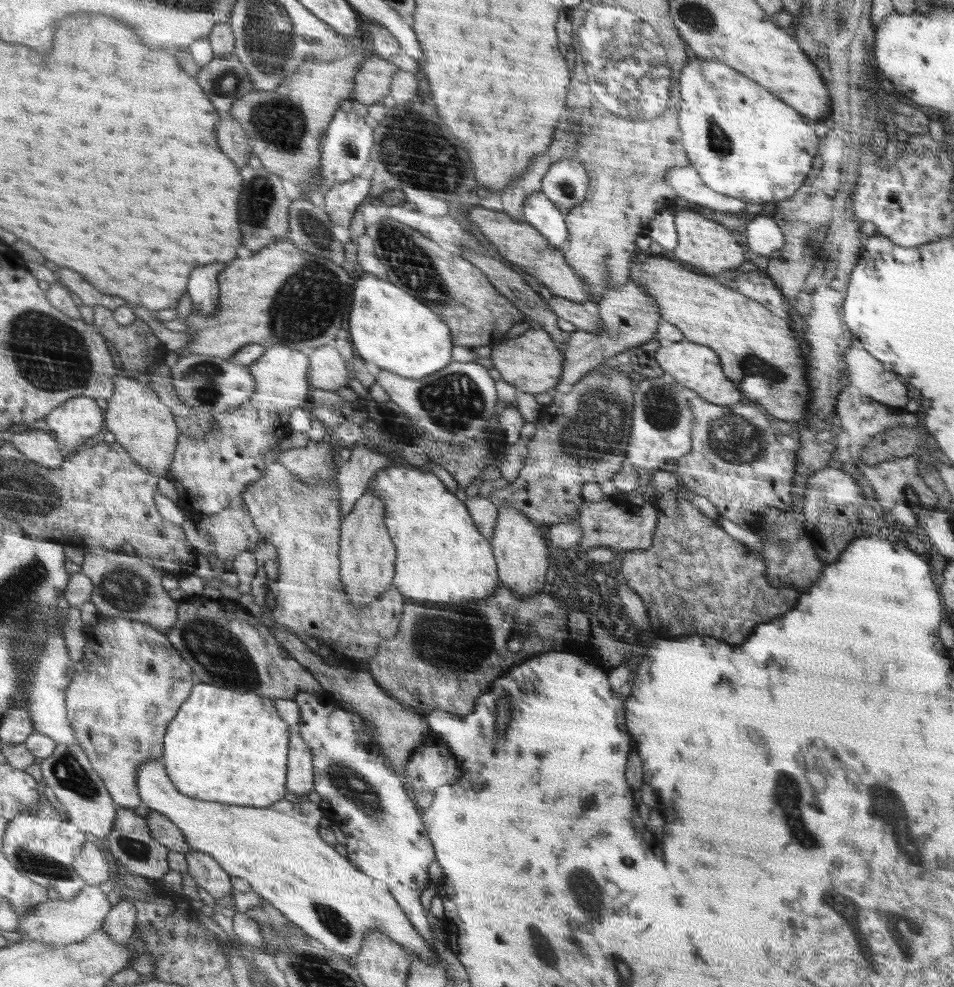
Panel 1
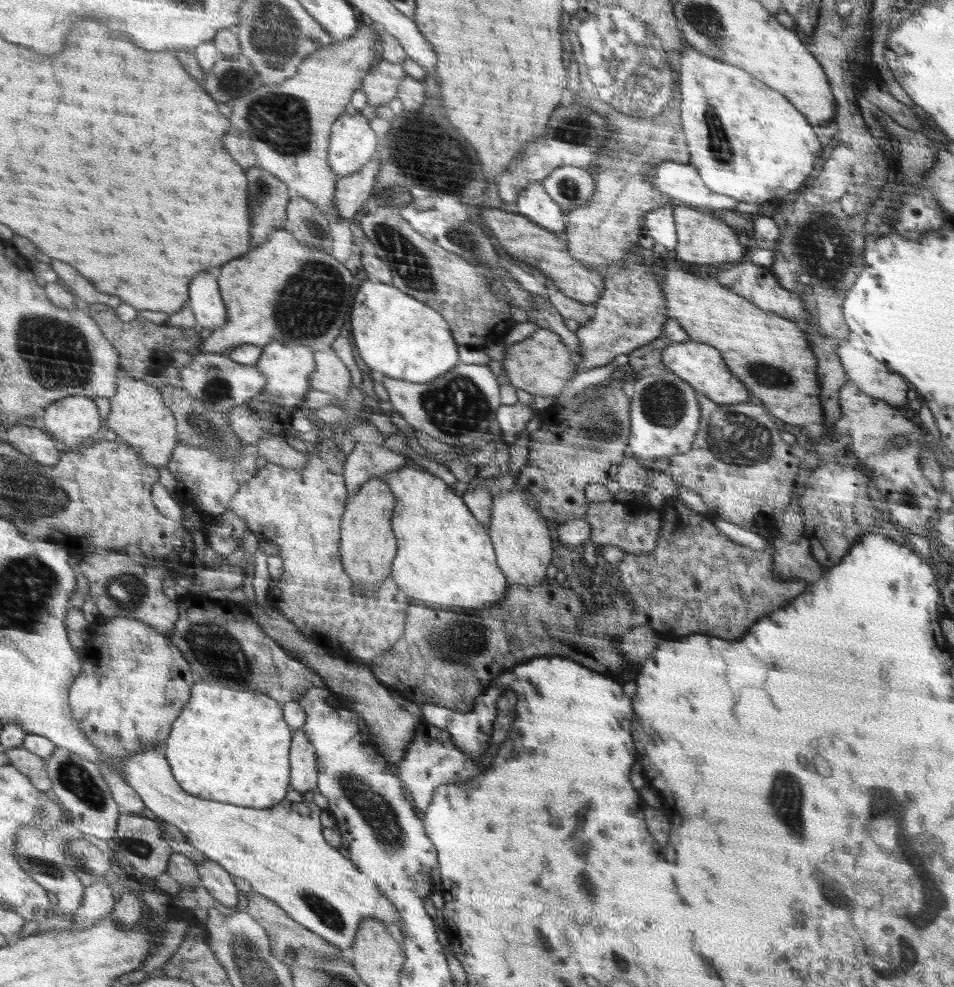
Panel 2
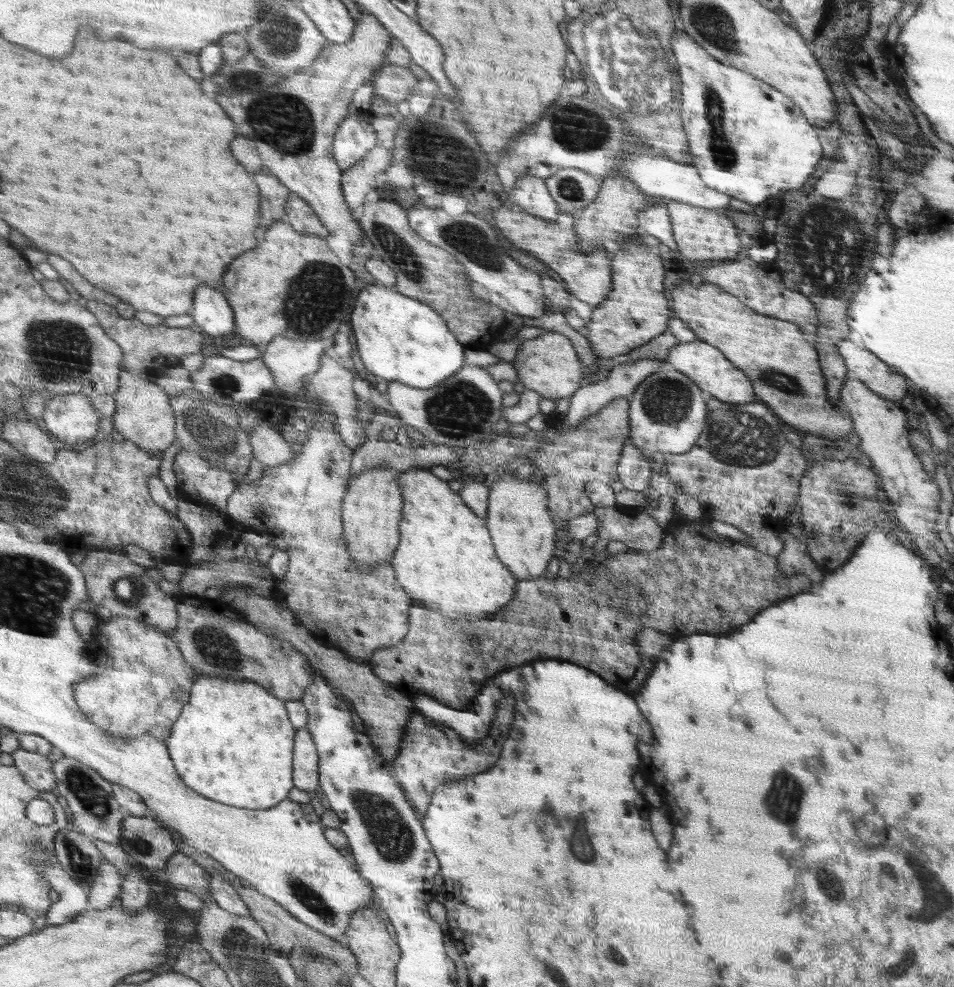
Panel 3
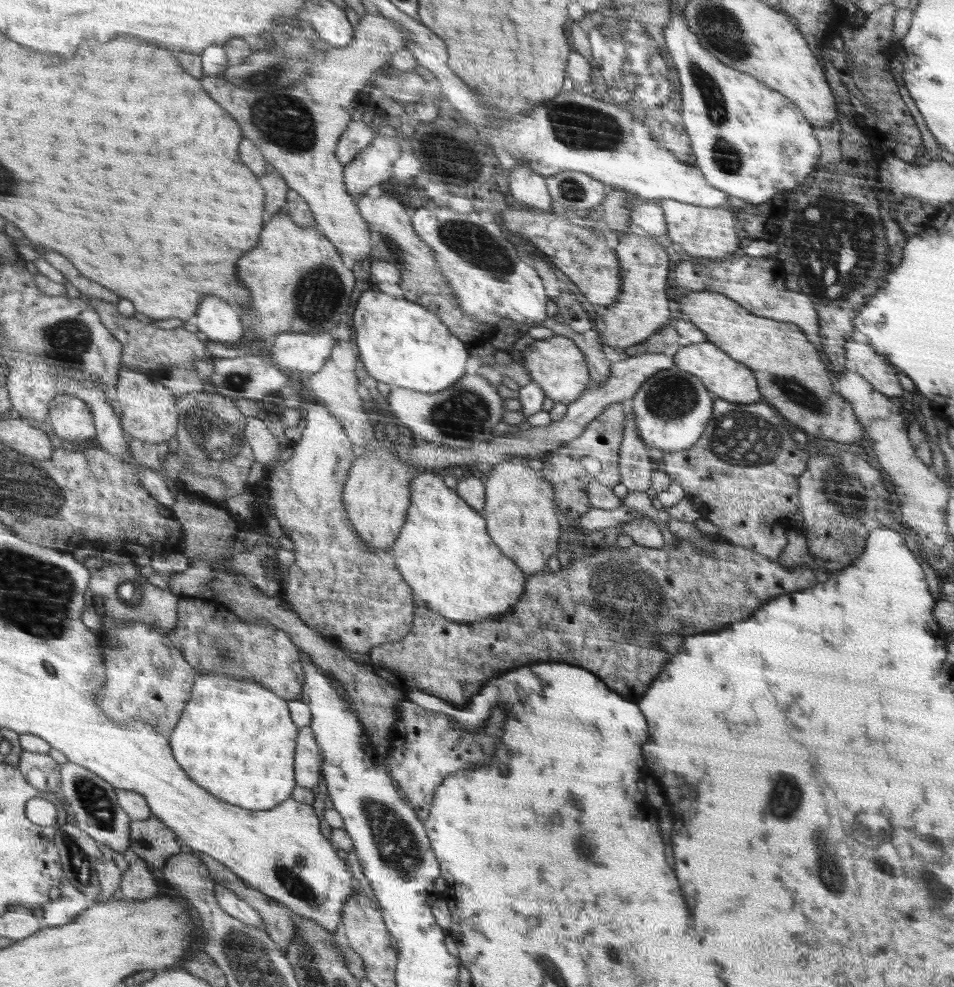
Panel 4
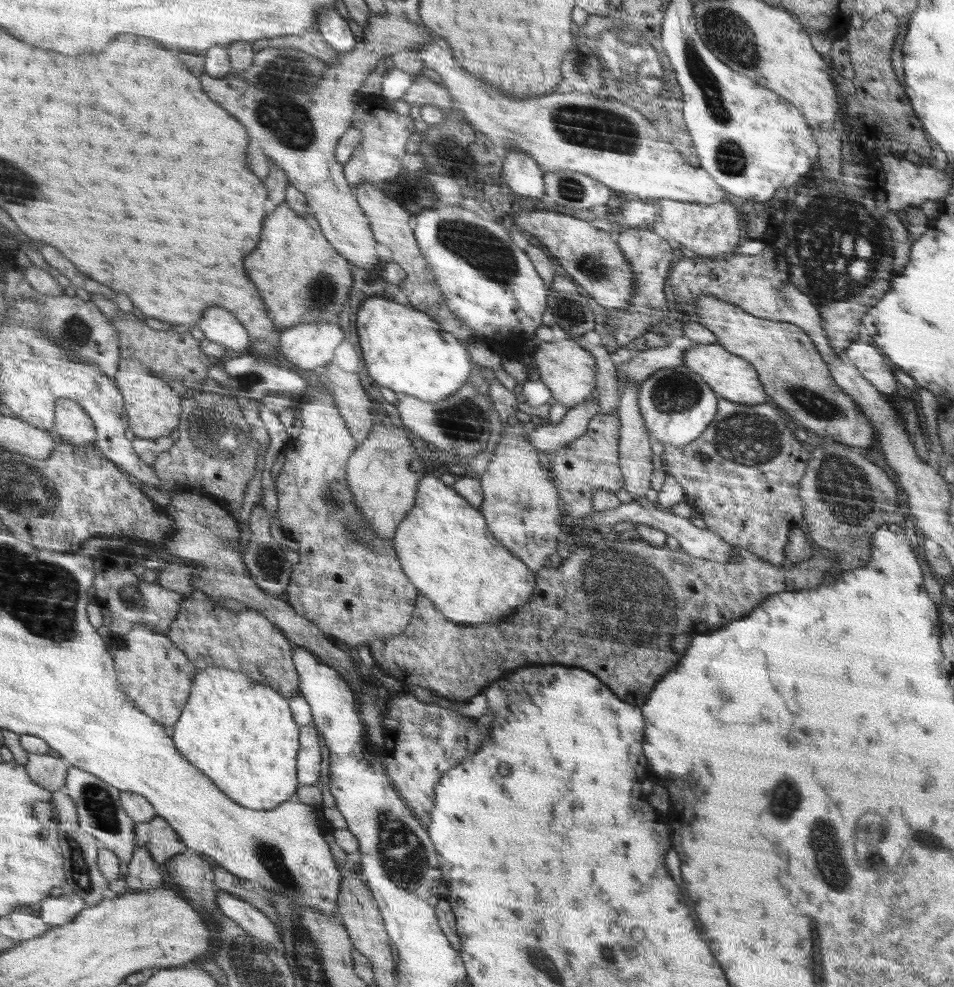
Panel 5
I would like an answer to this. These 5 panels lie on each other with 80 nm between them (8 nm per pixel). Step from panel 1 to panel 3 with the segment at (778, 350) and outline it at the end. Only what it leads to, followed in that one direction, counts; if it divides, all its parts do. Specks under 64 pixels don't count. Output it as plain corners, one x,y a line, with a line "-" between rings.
690,280
678,282
673,285
672,298
676,317
695,332
697,340
715,345
736,368
742,369
754,385
758,400
772,408
772,412
780,416
789,426
833,440
844,439
854,431
851,416
842,415
838,405
832,404
827,398
826,377
823,376
822,365
819,363
818,349
806,340
799,325
756,312
736,295
712,283
695,286

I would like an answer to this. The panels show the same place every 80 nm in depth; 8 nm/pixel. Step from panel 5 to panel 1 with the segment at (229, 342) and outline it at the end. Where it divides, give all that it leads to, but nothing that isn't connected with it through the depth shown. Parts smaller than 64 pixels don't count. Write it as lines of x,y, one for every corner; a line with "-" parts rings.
210,264
194,270
192,282
190,282
190,294
192,294
195,310
205,315
215,315
220,298
216,274
224,268
226,268
224,264

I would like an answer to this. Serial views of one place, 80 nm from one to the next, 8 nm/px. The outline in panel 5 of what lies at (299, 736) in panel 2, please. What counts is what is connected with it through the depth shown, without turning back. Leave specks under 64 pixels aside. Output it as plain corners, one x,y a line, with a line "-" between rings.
304,725
300,731
300,786
313,786
320,783
320,764
322,764
322,750
318,731
312,725

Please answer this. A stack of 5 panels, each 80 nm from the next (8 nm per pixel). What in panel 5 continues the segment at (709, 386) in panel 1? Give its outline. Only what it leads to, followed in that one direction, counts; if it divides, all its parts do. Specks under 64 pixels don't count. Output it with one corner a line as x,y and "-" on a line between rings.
718,343
694,345
684,352
683,365
703,376
715,393
723,399
751,405
770,402
754,365
743,357
728,352
723,345

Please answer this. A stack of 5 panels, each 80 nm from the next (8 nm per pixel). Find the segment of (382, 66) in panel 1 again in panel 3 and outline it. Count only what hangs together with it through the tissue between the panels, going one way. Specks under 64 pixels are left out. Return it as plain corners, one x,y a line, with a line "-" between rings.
387,63
371,76
373,94
391,104
407,100
418,90
418,81
409,68

